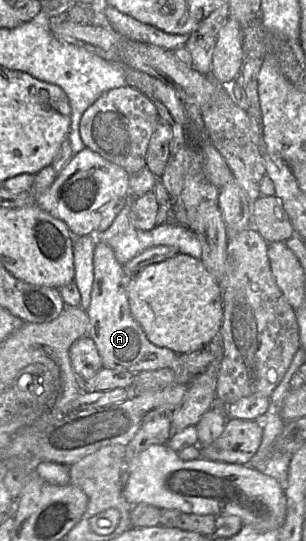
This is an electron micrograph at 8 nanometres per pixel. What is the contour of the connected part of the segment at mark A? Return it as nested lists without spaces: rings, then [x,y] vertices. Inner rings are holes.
[[[102,241],[95,244],[93,268],[91,300],[86,310],[89,317],[87,335],[95,342],[103,367],[109,369],[124,367],[134,374],[160,368],[178,370],[179,354],[151,343],[132,316],[128,302],[132,276],[129,276],[123,265],[117,261],[113,249]]]

